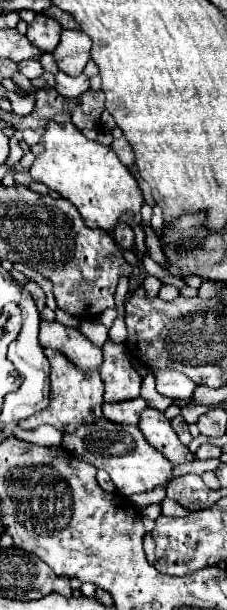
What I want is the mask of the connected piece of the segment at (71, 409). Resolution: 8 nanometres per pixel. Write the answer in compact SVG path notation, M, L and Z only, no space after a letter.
M45 350L45 356L51 364L51 400L49 406L37 414L33 414L27 420L21 420L21 428L37 428L41 424L51 424L59 428L61 432L73 432L75 428L83 424L93 424L95 420L103 418L101 406L103 406L103 382L99 378L97 370L81 370L67 356L63 356L59 350Z

